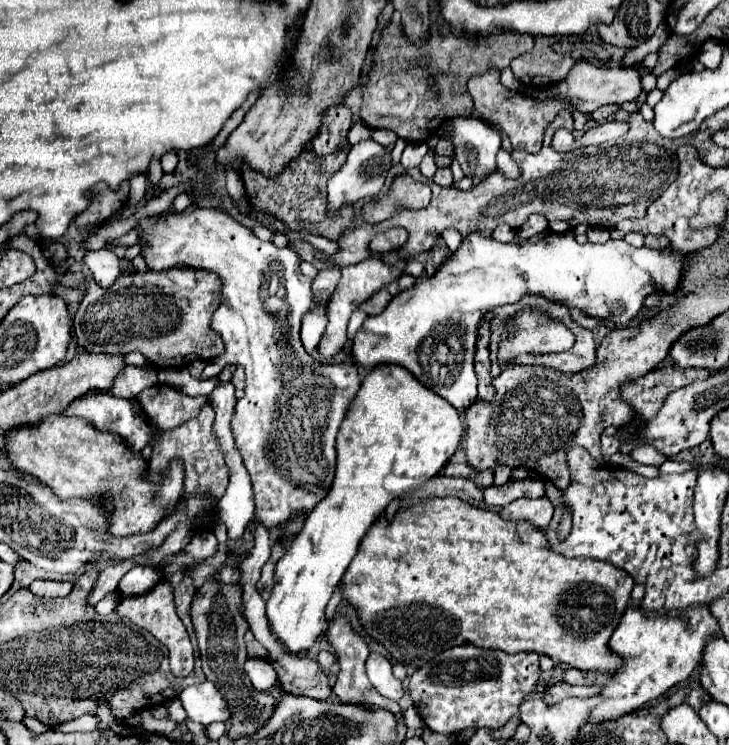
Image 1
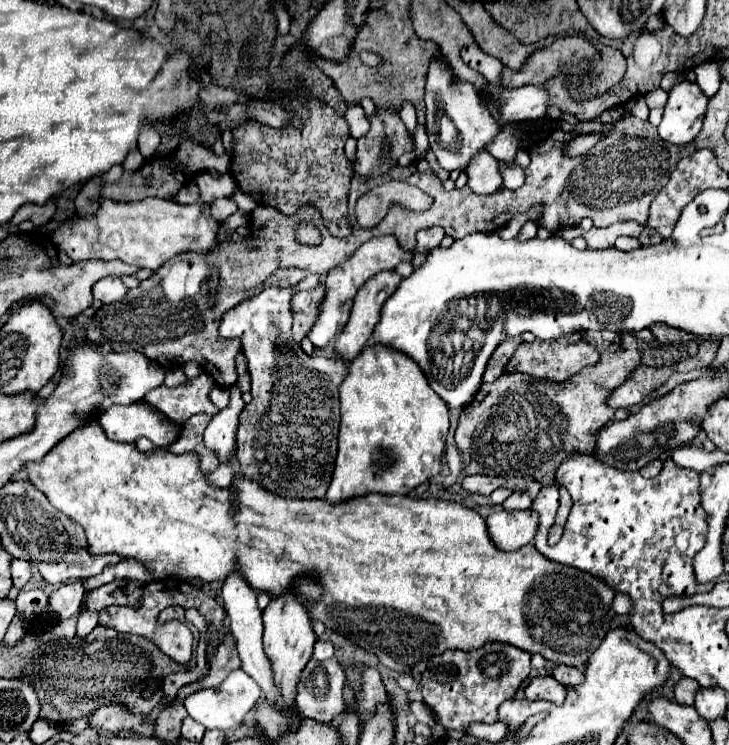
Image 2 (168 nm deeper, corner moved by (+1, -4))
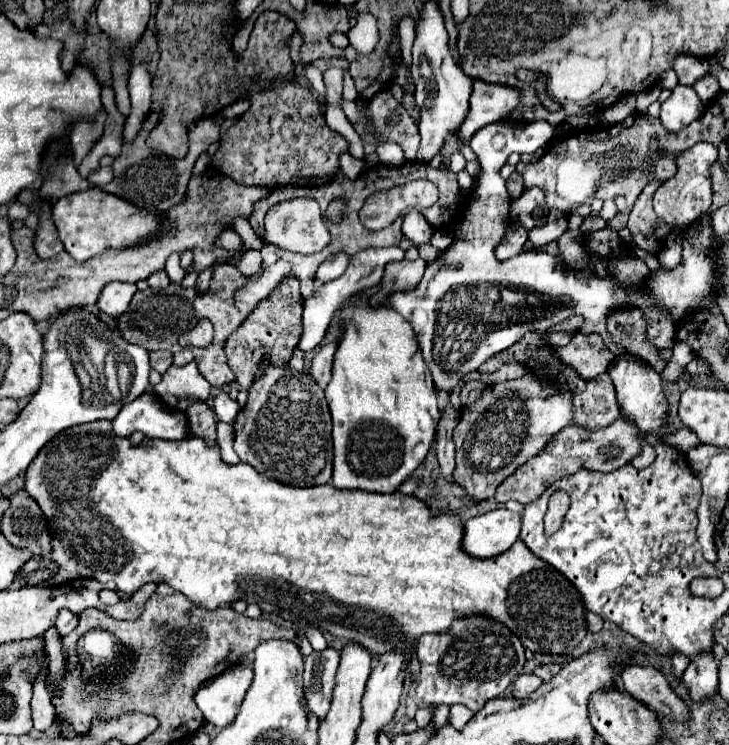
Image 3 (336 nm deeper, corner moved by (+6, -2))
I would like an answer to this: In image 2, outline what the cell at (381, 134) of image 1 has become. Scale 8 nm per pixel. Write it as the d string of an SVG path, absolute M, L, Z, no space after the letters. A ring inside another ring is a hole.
M345 104L347 110L345 110L345 120L349 124L349 132L353 138L361 138L367 134L369 130L369 120L363 112L363 108L359 104Z

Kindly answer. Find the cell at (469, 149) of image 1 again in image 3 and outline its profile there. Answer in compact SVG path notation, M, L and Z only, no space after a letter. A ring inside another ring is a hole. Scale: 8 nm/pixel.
M426 2L420 12L420 22L416 26L416 40L412 50L412 78L416 84L416 104L420 108L420 148L418 160L430 162L444 148L444 142L458 132L462 126L466 112L470 112L470 94L472 94L472 78L466 76L454 62L448 48L448 32L444 28L444 18L434 2Z

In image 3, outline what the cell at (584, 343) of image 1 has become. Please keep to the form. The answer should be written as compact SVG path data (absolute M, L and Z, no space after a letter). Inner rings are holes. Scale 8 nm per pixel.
M580 330L572 336L568 346L556 348L554 352L564 366L574 368L584 380L592 380L608 372L614 360L614 354L610 354L598 334L584 334Z

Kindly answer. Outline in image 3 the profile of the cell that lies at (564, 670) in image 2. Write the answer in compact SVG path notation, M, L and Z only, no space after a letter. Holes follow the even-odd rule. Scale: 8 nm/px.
M546 664L546 666L538 666L536 670L534 670L534 674L536 676L540 676L544 682L548 682L550 678L554 678L558 672L560 672L560 664Z

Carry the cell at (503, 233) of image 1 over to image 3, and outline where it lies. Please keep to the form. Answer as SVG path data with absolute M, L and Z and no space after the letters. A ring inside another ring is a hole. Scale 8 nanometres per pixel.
M528 188L522 192L520 198L510 202L510 222L532 230L536 226L544 226L548 218L546 196L540 188Z

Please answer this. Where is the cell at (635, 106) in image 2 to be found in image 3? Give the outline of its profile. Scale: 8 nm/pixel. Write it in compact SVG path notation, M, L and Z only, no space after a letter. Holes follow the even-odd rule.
M654 86L654 88L650 88L650 90L642 92L642 94L638 94L638 112L646 112L646 108L658 98L658 94L660 94L658 86Z

